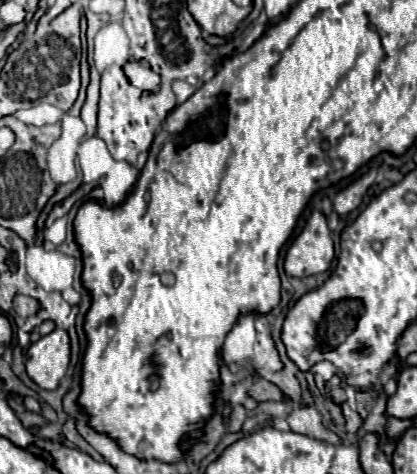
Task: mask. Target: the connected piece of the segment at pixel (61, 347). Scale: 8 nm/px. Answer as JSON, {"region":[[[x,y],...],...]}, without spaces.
{"region":[[[54,329],[32,343],[26,357],[28,377],[42,389],[56,389],[70,365],[70,337],[66,329]]]}

